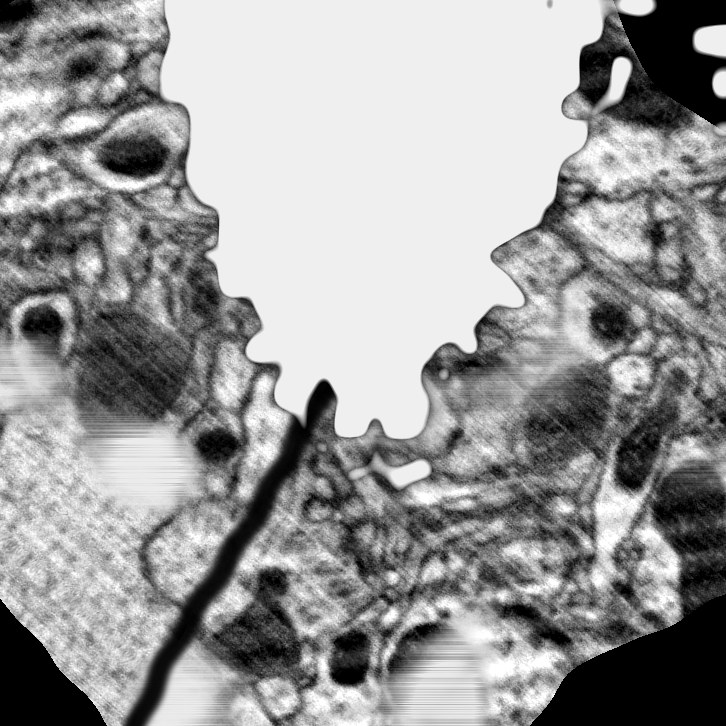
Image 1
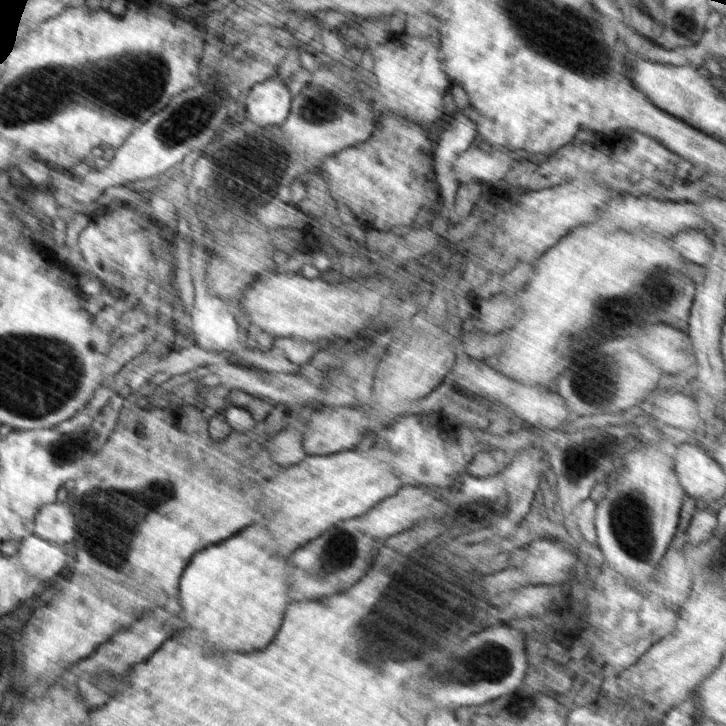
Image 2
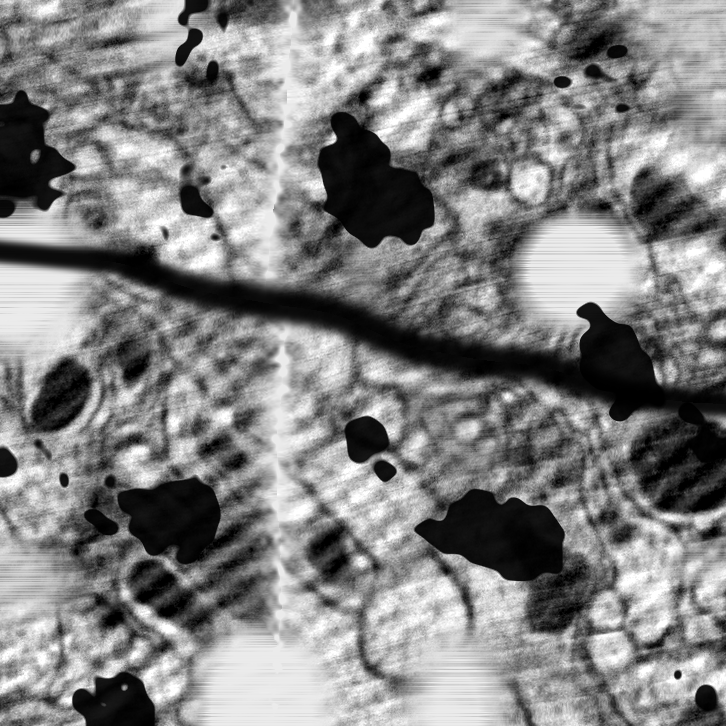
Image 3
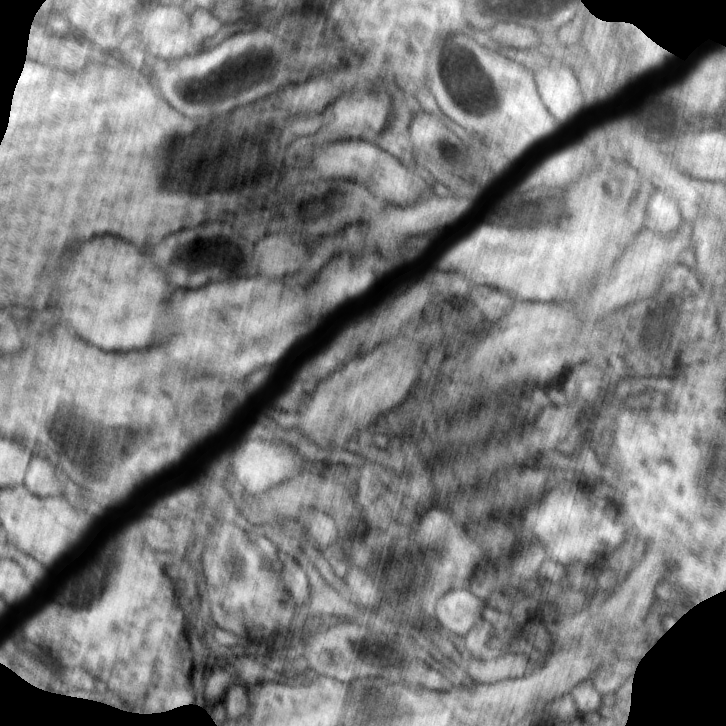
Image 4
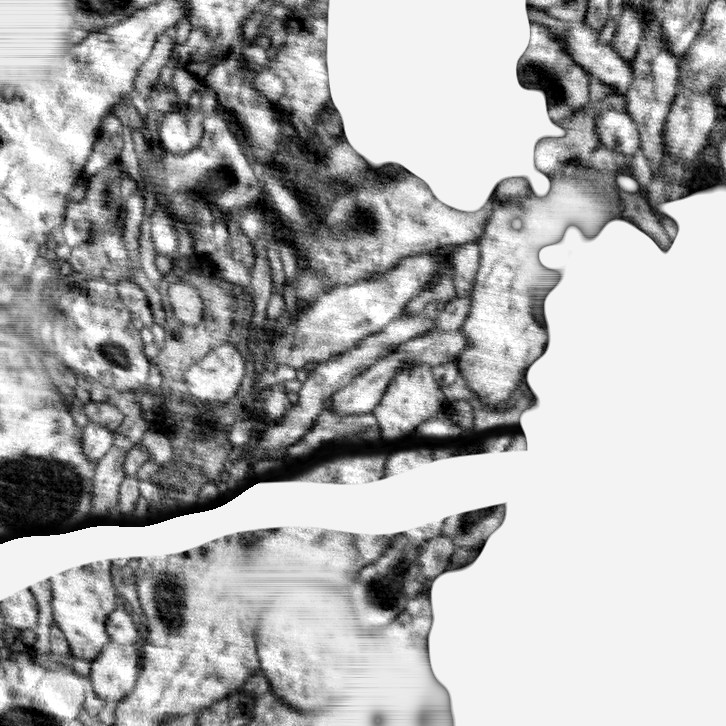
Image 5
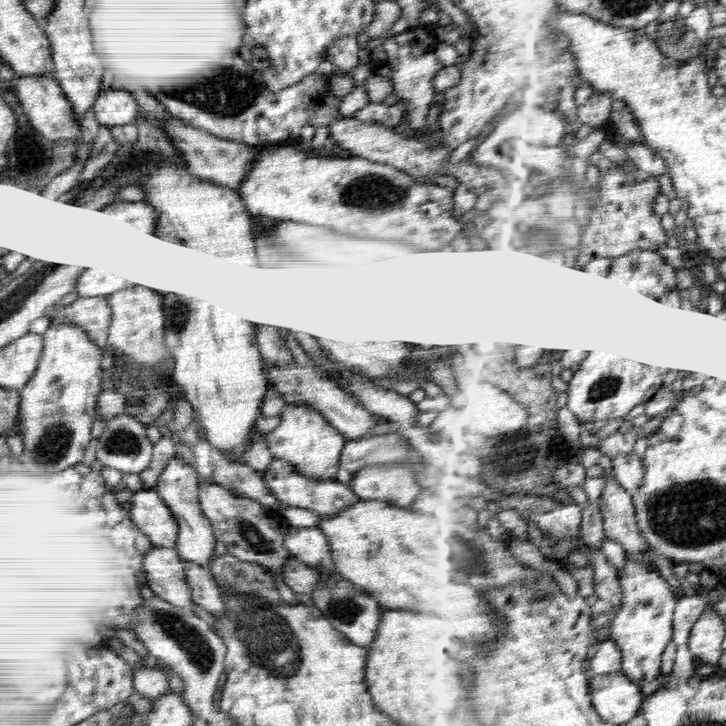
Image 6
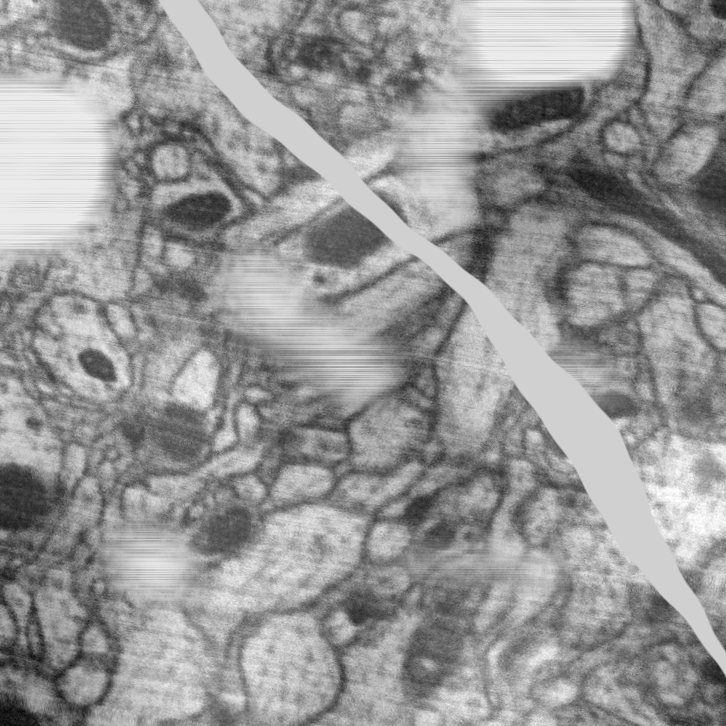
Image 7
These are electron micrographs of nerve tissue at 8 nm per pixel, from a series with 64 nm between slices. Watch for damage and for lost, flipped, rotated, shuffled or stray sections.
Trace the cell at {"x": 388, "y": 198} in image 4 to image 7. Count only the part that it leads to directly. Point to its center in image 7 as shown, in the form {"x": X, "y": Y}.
{"x": 506, "y": 549}

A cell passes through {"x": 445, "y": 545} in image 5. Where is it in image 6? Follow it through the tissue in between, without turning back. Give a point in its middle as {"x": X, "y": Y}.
{"x": 300, "y": 578}

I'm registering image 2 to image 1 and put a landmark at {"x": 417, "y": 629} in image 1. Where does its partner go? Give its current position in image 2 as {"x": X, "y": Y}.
{"x": 83, "y": 376}

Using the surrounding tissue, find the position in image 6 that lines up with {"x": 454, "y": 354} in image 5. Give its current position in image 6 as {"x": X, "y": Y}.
{"x": 262, "y": 381}

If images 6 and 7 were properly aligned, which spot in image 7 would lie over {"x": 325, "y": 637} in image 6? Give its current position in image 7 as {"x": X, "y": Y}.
{"x": 381, "y": 637}

